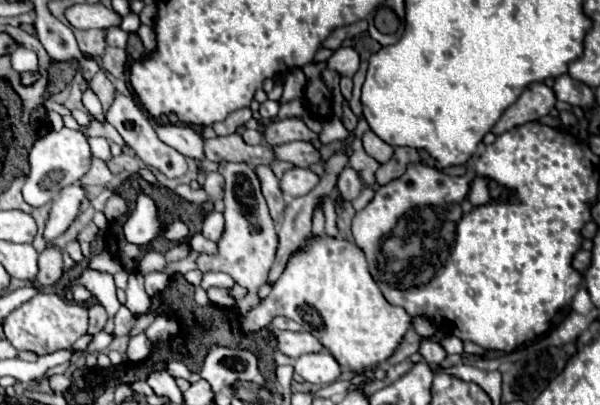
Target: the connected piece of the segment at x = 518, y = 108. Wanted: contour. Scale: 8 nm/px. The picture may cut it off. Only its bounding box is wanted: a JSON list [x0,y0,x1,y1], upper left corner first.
[492,82,556,134]

